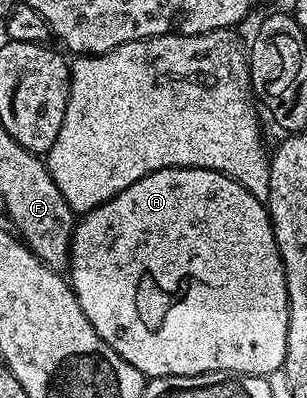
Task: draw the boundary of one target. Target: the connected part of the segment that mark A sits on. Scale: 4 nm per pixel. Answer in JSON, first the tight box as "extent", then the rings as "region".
{"extent":[70,169,288,378],"region":[[[163,169],[154,171],[138,183],[130,183],[126,191],[114,195],[106,203],[94,207],[75,222],[70,250],[70,284],[86,319],[98,331],[100,338],[119,357],[126,359],[145,378],[185,377],[203,373],[225,375],[247,375],[267,377],[269,373],[284,368],[286,357],[286,327],[288,326],[288,296],[286,295],[286,275],[282,259],[278,255],[278,243],[274,243],[272,220],[268,218],[265,202],[259,201],[246,187],[234,179],[209,169]]]}

